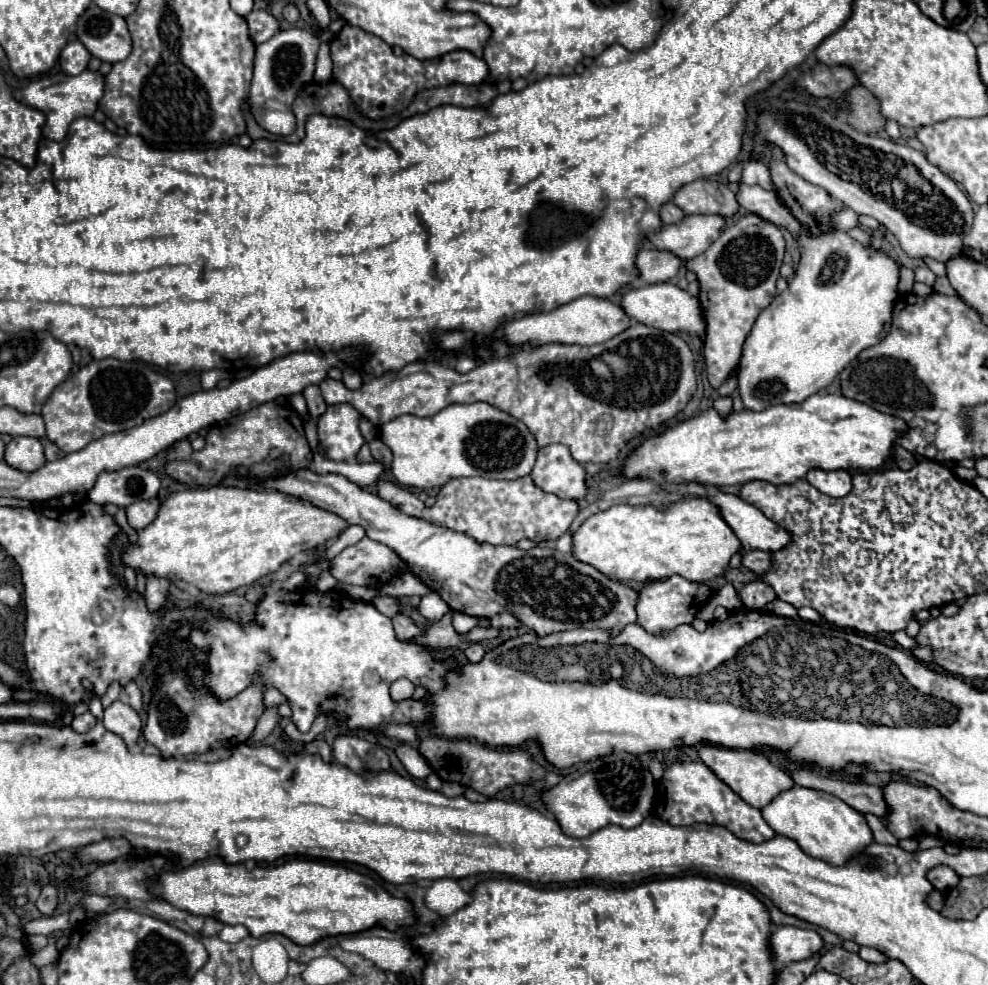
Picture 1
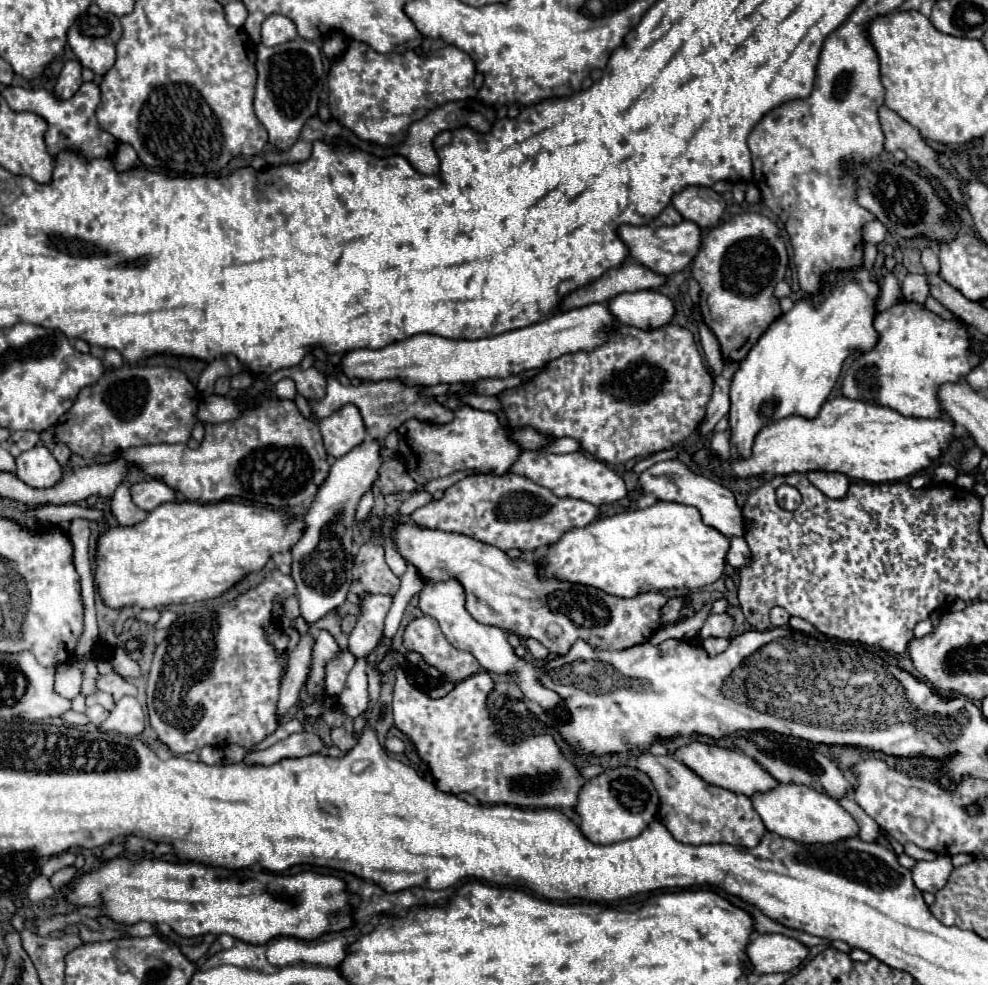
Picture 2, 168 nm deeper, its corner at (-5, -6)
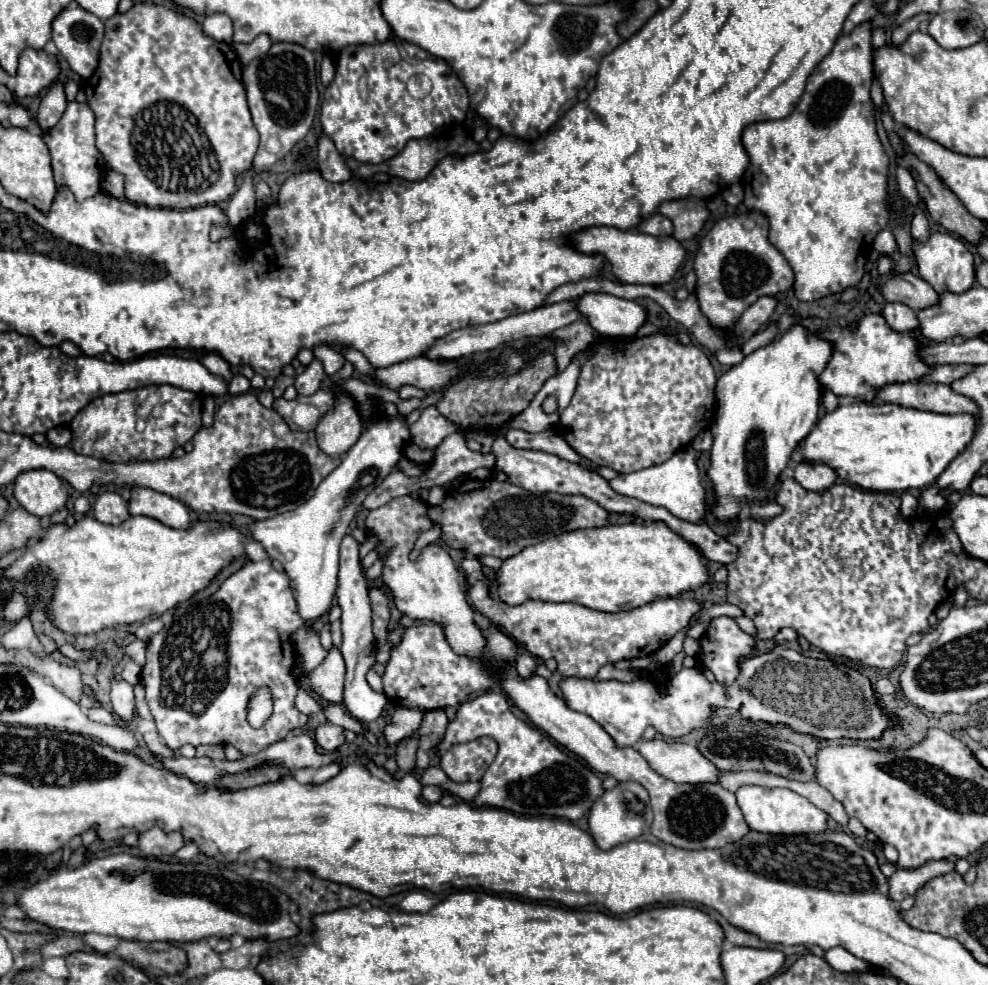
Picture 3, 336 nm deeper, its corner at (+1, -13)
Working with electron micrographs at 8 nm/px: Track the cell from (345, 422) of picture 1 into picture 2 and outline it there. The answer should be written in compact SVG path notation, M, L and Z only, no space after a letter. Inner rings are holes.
M344 405L338 413L320 419L320 433L324 439L324 449L330 457L344 457L348 451L366 441L366 427L354 405Z

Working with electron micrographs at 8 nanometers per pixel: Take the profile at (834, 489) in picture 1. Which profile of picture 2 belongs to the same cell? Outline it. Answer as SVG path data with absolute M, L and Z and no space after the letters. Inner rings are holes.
M812 471L808 475L810 483L818 487L830 499L842 499L848 493L850 479L842 473L826 473L826 471Z

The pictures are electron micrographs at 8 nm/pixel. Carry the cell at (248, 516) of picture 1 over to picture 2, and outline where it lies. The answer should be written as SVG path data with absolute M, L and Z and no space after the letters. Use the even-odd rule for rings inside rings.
M216 501L216 503L162 503L148 513L146 521L134 527L108 529L98 539L96 557L96 581L106 605L122 609L134 605L138 609L166 607L172 603L196 603L214 599L232 589L250 573L258 573L272 559L274 553L290 551L302 537L306 523L300 517L292 517L282 511L246 505L240 501Z

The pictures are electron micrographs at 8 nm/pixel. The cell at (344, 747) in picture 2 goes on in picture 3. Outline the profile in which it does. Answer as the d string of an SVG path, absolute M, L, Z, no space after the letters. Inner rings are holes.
M326 720L326 722L318 724L314 740L316 740L316 744L320 744L326 752L336 752L336 750L346 742L346 738L344 738L344 728L342 728L342 726L336 726L336 724L332 724L332 722Z

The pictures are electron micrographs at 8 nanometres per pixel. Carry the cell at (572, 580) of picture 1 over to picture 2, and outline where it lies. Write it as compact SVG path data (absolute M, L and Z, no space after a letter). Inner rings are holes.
M394 521L388 531L374 529L372 535L376 539L394 539L396 551L418 569L418 573L422 575L424 581L442 583L442 581L456 579L464 587L466 609L478 623L500 627L500 629L514 633L514 635L520 635L520 637L534 637L552 655L566 653L576 639L584 639L598 649L626 649L626 647L644 643L658 629L658 625L660 625L658 611L668 599L662 593L640 593L632 599L626 599L626 597L610 595L610 593L600 591L600 589L590 587L590 585L560 581L556 577L542 577L540 575L542 563L538 563L538 561L510 559L504 551L500 551L492 545L486 545L482 541L476 541L468 535L428 529L428 527L420 527L414 523Z

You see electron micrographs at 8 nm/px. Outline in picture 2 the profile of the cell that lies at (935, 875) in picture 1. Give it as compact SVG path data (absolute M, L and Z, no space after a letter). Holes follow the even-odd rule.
M942 855L942 857L936 857L934 861L918 861L916 867L912 869L912 877L920 891L936 893L946 885L952 869L954 867L950 863L950 857Z

